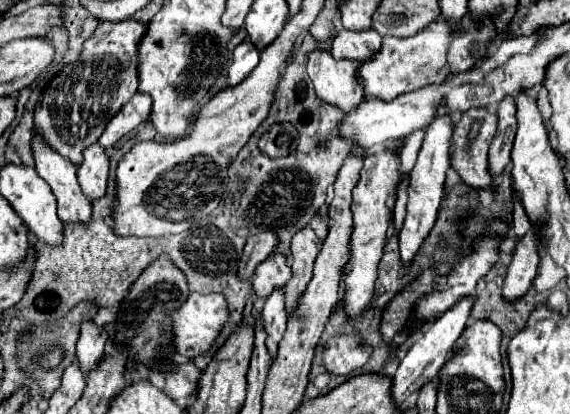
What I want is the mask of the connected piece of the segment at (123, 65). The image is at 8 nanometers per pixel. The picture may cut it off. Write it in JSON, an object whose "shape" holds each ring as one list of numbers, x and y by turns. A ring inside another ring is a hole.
{"shape":[[125,19,121,23,99,23,95,33,85,41,77,63,65,65,49,81,41,99,37,101,37,133,71,163,81,165,81,153,85,145,95,143,99,137,99,143,105,149,111,149,123,135,149,119,151,97,147,93,137,93,137,43,145,31,147,27,137,19]]}

